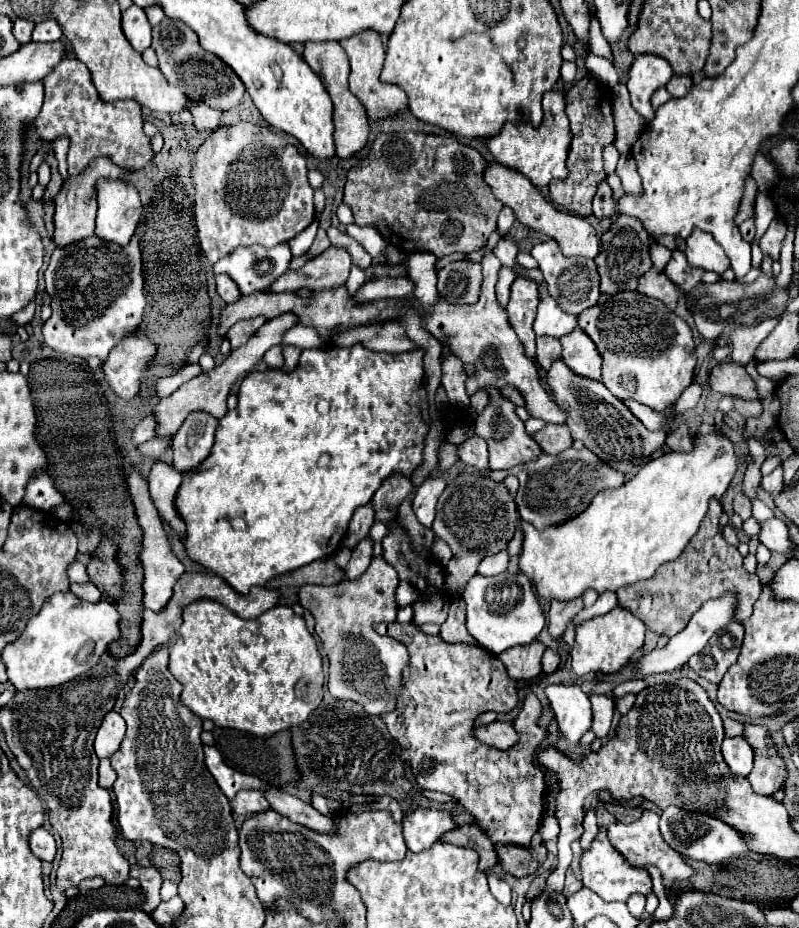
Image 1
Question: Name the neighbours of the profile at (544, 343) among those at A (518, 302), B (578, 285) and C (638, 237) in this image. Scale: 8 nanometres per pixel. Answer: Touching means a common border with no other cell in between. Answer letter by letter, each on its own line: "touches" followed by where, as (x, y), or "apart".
A: touches (535, 348)
B: apart
C: apart

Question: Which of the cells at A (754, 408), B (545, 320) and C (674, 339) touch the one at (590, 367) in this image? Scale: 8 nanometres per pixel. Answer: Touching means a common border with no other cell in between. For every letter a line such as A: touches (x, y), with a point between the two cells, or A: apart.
A: apart
B: touches (568, 332)
C: touches (594, 346)

